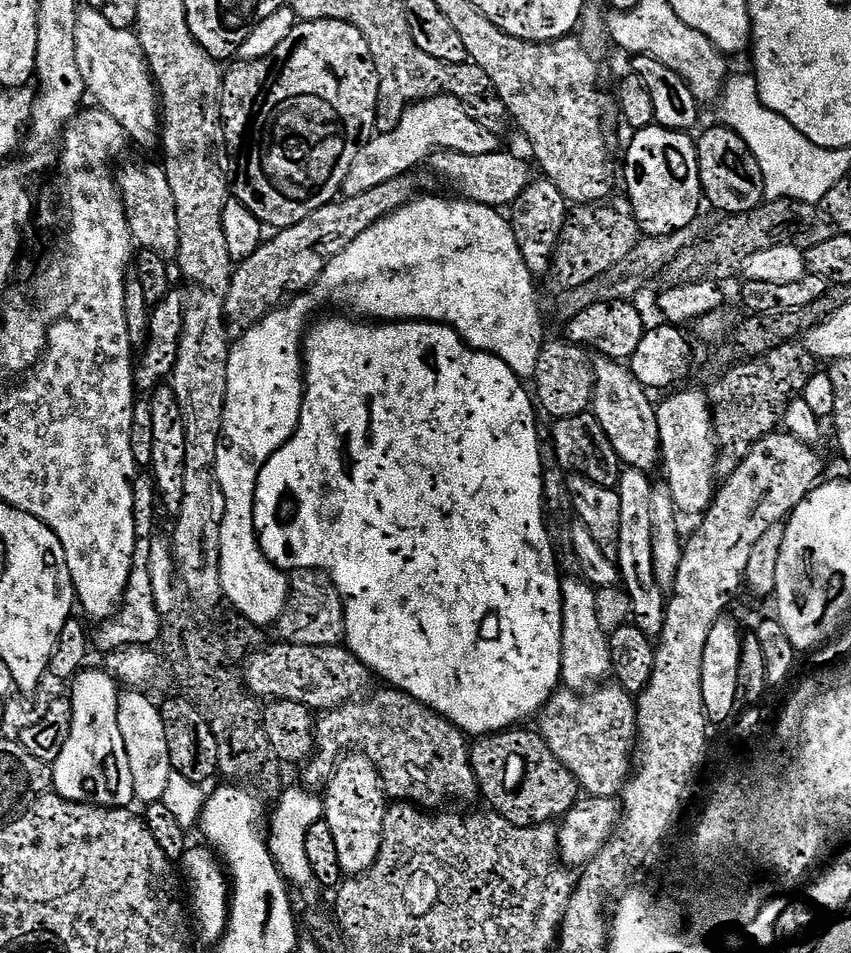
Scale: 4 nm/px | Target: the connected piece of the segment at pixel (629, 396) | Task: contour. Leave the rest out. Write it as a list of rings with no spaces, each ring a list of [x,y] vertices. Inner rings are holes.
[[[595,355],[592,359],[592,372],[595,374],[595,390],[592,394],[592,414],[603,428],[608,441],[611,442],[617,459],[629,468],[638,468],[646,473],[653,473],[660,464],[660,431],[658,430],[656,407],[651,401],[649,391],[634,378],[631,369],[623,363],[608,356]]]

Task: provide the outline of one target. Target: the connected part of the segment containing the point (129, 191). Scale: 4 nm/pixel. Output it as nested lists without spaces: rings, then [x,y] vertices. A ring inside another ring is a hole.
[[[128,164],[118,176],[120,195],[124,197],[124,209],[128,215],[128,225],[132,231],[132,239],[148,252],[157,252],[160,256],[175,257],[180,251],[180,227],[178,226],[178,206],[174,202],[174,194],[170,190],[170,182],[166,178],[163,167],[156,164]]]

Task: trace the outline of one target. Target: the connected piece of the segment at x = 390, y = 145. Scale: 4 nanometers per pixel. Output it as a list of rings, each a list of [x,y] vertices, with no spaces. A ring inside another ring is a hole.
[[[436,96],[422,99],[408,108],[396,130],[373,135],[354,158],[350,174],[342,189],[344,196],[366,194],[390,178],[409,175],[420,163],[427,161],[437,150],[451,150],[466,154],[490,154],[501,147],[500,140],[488,128],[483,128],[459,99],[453,96]]]

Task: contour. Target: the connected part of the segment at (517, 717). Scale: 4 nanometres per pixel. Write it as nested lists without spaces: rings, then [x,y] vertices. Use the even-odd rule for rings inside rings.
[[[332,316],[321,324],[313,323],[307,329],[302,345],[304,358],[304,401],[300,411],[300,421],[294,435],[279,448],[266,466],[262,466],[260,477],[256,483],[254,498],[254,526],[256,537],[260,540],[260,548],[264,557],[281,570],[299,570],[302,568],[318,568],[327,572],[344,602],[344,635],[346,647],[353,652],[368,669],[377,677],[380,676],[393,689],[400,689],[406,695],[413,696],[427,708],[444,716],[449,723],[461,729],[472,738],[499,734],[513,726],[523,725],[528,720],[543,712],[549,700],[556,695],[561,687],[562,654],[564,653],[564,595],[560,589],[562,575],[556,569],[556,552],[552,549],[552,540],[548,537],[548,528],[544,525],[544,460],[540,457],[540,432],[536,429],[537,405],[533,397],[524,389],[525,381],[514,374],[514,370],[506,361],[488,352],[479,352],[465,344],[464,339],[448,324],[431,320],[405,320],[403,322],[361,322],[359,319],[347,320],[344,316]]]

